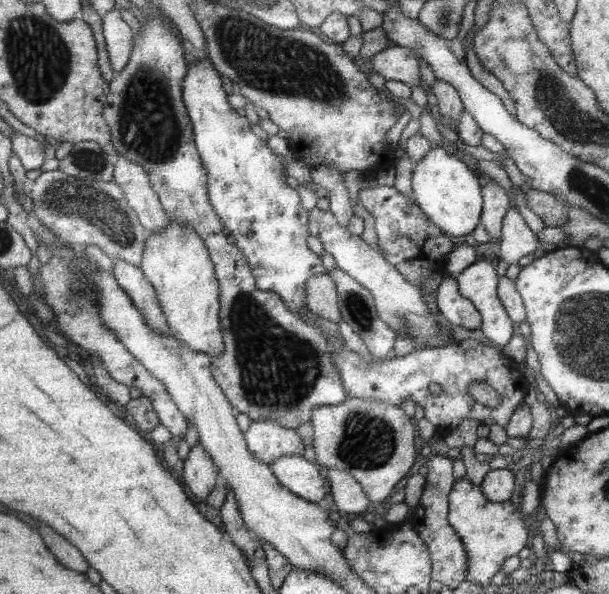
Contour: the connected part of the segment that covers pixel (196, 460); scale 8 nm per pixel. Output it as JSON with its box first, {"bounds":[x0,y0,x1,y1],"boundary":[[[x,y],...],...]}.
{"bounds":[181,441,218,502],"boundary":[[[197,441],[189,448],[181,464],[182,480],[196,498],[206,502],[209,492],[216,486],[218,474],[218,467]]]}

